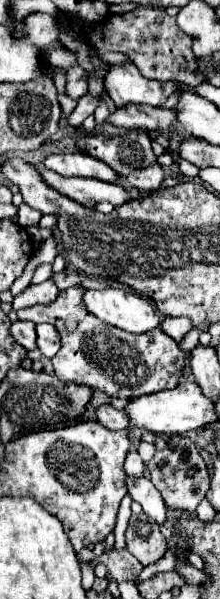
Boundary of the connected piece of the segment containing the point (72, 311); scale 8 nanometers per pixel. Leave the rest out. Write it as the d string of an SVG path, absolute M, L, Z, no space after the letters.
M69 287L49 305L33 305L17 311L19 319L33 323L51 323L61 335L61 349L51 359L55 375L61 381L83 383L111 397L135 399L139 395L173 389L185 369L185 353L161 329L151 333L125 333L119 327L99 321L83 305L83 287Z

